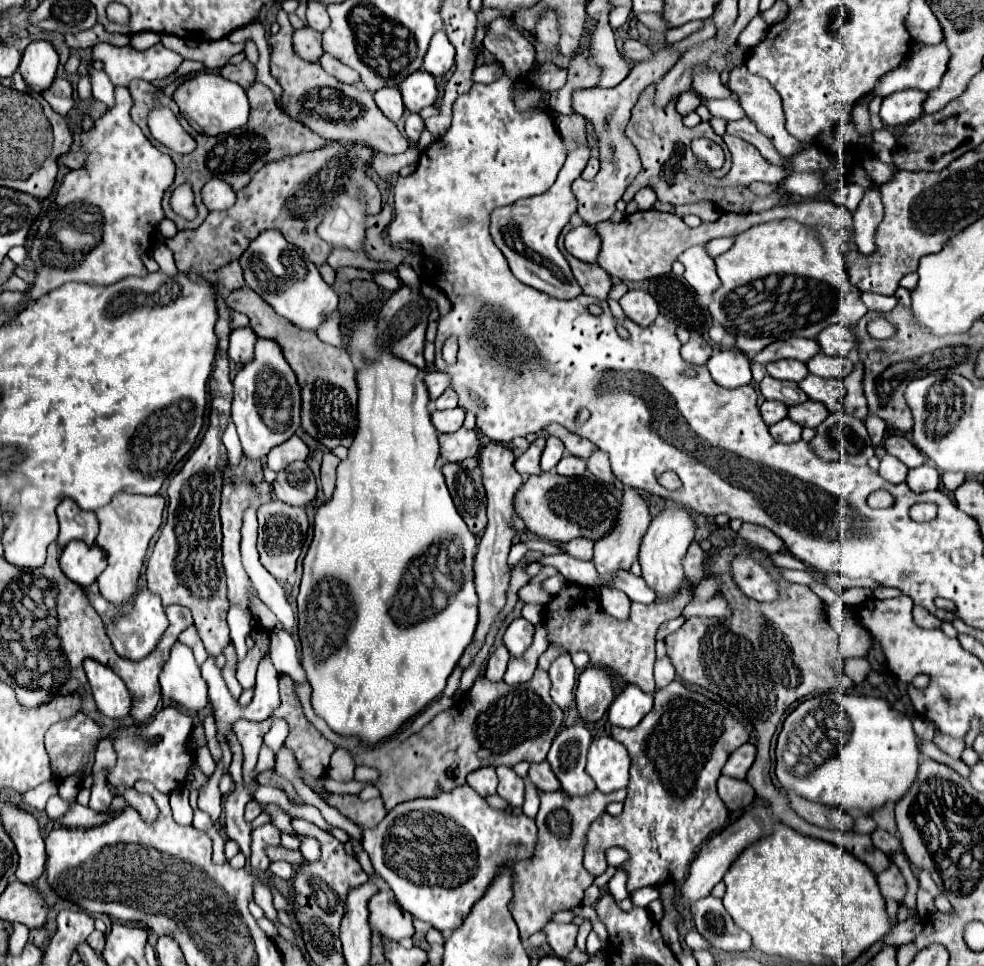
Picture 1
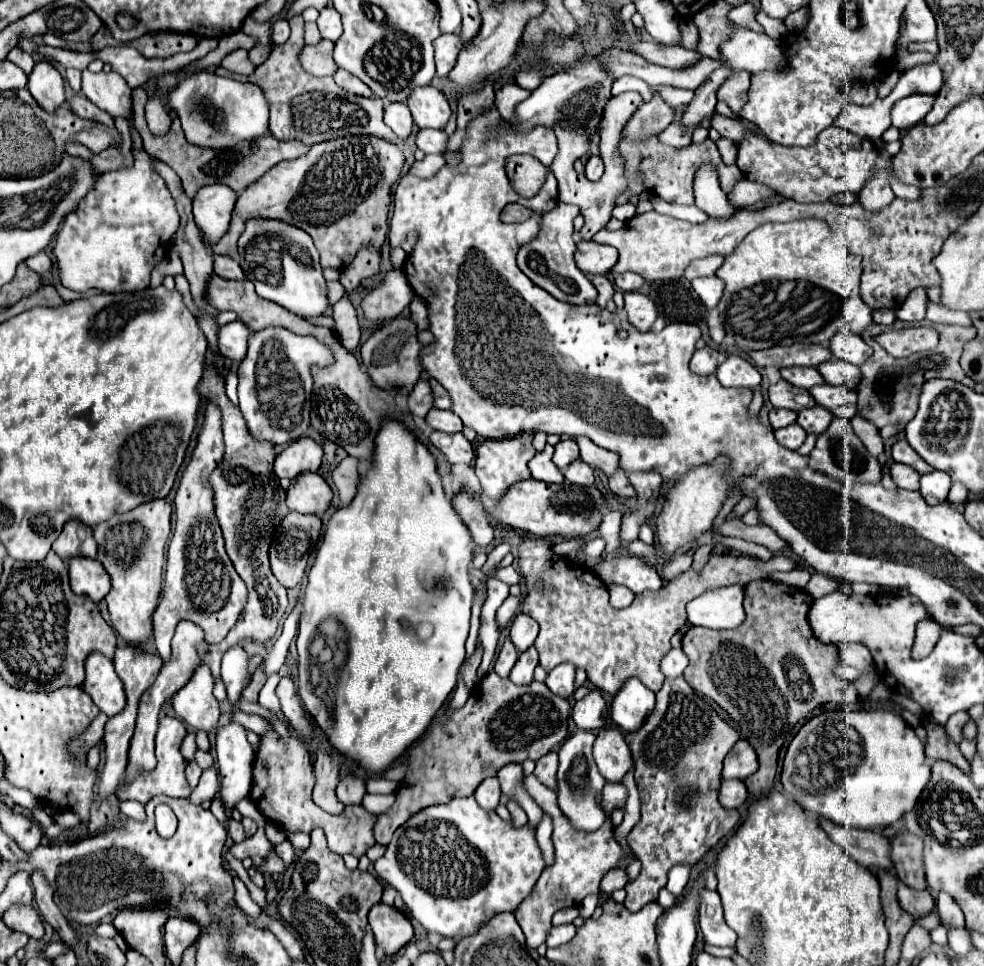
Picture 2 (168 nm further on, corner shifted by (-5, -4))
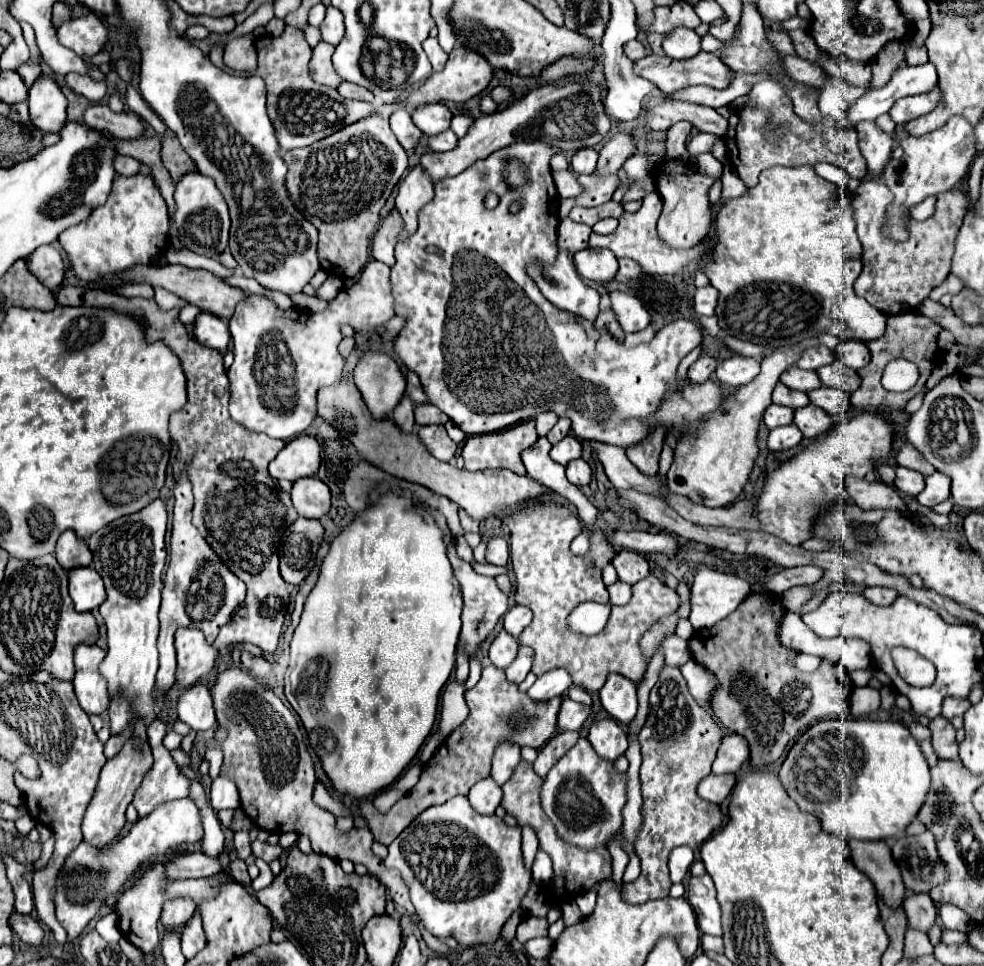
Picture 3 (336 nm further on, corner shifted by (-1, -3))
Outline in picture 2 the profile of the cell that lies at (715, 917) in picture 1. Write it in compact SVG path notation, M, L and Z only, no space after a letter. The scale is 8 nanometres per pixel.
M705 890L701 912L699 912L699 926L707 944L733 948L737 942L737 934L727 926L723 918L723 906L717 892Z

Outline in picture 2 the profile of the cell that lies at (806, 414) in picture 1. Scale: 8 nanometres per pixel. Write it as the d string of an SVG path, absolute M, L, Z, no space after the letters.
M823 406L805 408L797 416L797 424L803 426L805 432L813 432L813 434L825 432L825 428L831 424L831 420L833 420L833 414Z

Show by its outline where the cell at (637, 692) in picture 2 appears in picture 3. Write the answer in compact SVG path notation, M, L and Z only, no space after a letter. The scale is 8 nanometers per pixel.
M611 673L599 691L603 709L619 723L631 723L637 715L637 689L635 683L623 675Z

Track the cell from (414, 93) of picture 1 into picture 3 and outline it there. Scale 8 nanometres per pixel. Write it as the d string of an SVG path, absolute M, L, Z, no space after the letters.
M435 103L429 107L417 107L417 111L413 111L413 123L427 135L439 135L443 131L449 129L451 125L451 111L443 105L443 103Z

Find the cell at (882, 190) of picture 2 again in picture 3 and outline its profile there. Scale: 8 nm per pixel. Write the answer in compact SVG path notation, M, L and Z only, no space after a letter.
M859 121L855 125L855 131L859 137L859 149L869 165L869 175L873 179L881 177L885 161L891 159L891 149L893 149L891 135L879 129L875 121Z

